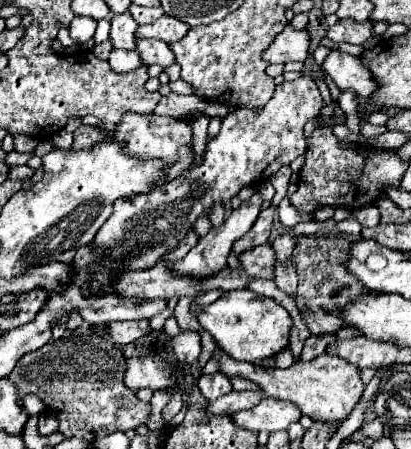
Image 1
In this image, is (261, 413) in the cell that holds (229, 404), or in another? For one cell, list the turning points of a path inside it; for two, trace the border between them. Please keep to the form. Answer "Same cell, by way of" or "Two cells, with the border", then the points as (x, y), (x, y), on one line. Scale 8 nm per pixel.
Two cells, with the border (231, 416), (237, 414), (238, 412), (241, 412), (242, 410), (253, 408), (256, 404), (259, 404), (265, 397)

